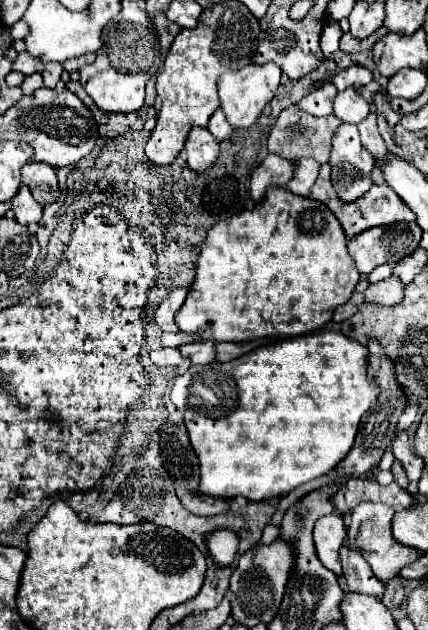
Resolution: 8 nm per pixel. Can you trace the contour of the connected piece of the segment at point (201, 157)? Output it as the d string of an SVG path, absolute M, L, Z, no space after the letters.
M193 126L187 134L185 142L185 160L191 170L203 172L209 168L219 156L219 142L211 136L207 128Z

